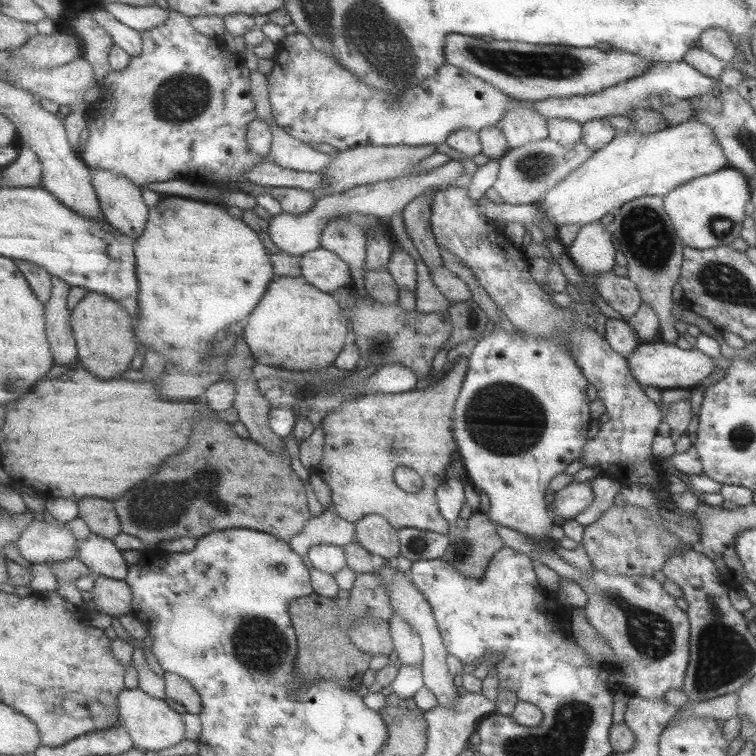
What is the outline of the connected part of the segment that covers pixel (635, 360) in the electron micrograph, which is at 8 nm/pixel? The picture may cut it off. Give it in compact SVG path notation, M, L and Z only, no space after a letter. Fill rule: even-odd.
M649 342L637 345L627 357L630 373L641 388L654 386L663 389L687 389L699 385L715 368L715 359L695 348L683 350L675 343Z

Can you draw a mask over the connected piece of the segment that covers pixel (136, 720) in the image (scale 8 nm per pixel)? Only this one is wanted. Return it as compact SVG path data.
M141 688L126 689L120 695L119 701L120 721L125 724L134 743L145 750L163 750L177 746L187 738L187 728L183 722L183 716L173 710L163 699L151 696Z

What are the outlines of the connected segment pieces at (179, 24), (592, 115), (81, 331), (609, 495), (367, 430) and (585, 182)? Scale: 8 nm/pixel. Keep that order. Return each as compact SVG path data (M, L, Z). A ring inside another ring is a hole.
M167 9L170 9L169 16L162 25L142 31L144 51L137 56L132 56L131 64L125 70L118 71L112 68L110 73L99 82L102 98L89 106L87 129L89 130L90 139L81 157L89 167L117 172L117 174L127 176L133 184L137 184L142 188L145 188L151 182L184 179L190 182L200 182L199 185L206 188L206 190L217 188L223 194L225 192L233 192L229 183L248 182L245 175L247 175L249 168L261 165L261 161L264 160L264 156L252 151L247 140L248 126L258 116L256 99L252 97L252 71L247 68L247 64L245 64L245 60L241 55L237 55L227 49L221 37L209 37L197 32L193 28L193 22L191 22L189 15L175 9Z
M654 62L648 69L645 69L635 78L628 78L626 81L609 86L601 92L588 95L573 95L561 98L548 98L532 102L535 108L547 119L562 118L569 119L583 124L593 119L605 119L608 116L623 116L632 110L647 105L646 98L652 94L667 94L670 99L688 99L698 94L715 93L727 89L715 78L709 78L697 72L686 62Z
M87 292L72 311L71 326L83 365L99 378L119 378L122 372L130 369L131 360L138 354L140 341L136 335L136 320L121 302L101 293Z
M598 474L589 482L593 489L593 502L585 510L574 516L574 519L583 526L592 523L604 510L611 506L613 500L615 500L615 494L620 492L623 485L615 477L603 474Z
M463 355L452 364L436 383L424 389L413 389L402 393L367 393L357 396L348 404L323 419L326 441L323 457L319 463L321 478L332 488L333 510L343 518L356 523L370 514L387 517L398 529L415 527L451 534L450 522L442 515L438 501L438 488L449 478L448 466L453 453L458 451L454 437L456 404L463 390L464 378L470 365L470 355ZM399 466L408 466L423 478L421 490L415 493L405 492L393 482L393 472Z
M690 117L675 126L642 135L627 133L614 137L601 148L598 148L577 171L569 173L563 178L561 184L551 188L549 195L539 203L545 218L549 218L559 228L564 224L577 223L581 228L584 224L597 222L608 213L615 213L625 202L641 196L665 197L673 188L705 174L713 174L717 170L729 167L728 161L717 144L717 139L712 130L702 122Z

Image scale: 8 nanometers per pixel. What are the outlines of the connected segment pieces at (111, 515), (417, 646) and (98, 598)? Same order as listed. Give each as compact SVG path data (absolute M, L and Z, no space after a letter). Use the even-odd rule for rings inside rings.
M88 496L83 497L79 504L80 518L85 520L91 532L110 539L122 533L122 522L114 501Z
M394 612L390 626L394 646L403 665L419 665L419 668L423 668L425 658L421 635L399 613Z
M103 575L95 577L92 600L99 612L119 617L129 615L134 610L133 589L126 580L115 580Z

